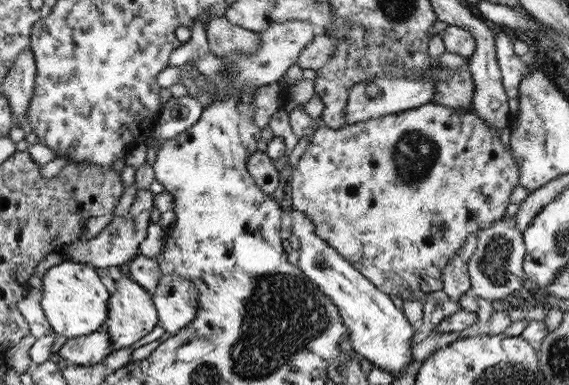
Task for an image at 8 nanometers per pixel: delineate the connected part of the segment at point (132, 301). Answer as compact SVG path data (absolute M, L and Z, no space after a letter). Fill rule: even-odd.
M122 277L120 280L111 283L113 287L111 300L108 301L110 312L108 313L106 331L111 335L111 342L114 344L114 350L120 348L129 348L138 342L140 338L144 338L158 322L156 314L155 301L152 296L130 278Z

